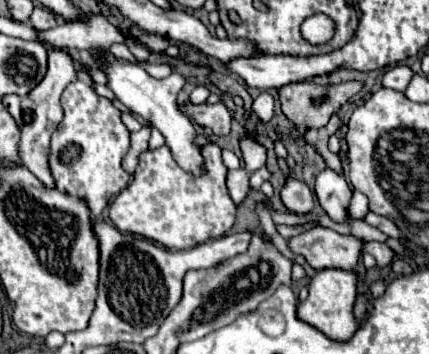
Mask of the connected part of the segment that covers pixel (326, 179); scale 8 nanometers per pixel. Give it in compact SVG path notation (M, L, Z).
M325 168L325 172L317 176L315 194L321 208L327 212L327 216L333 222L337 224L351 222L349 216L345 216L345 208L349 208L349 200L351 200L351 188L343 176Z

